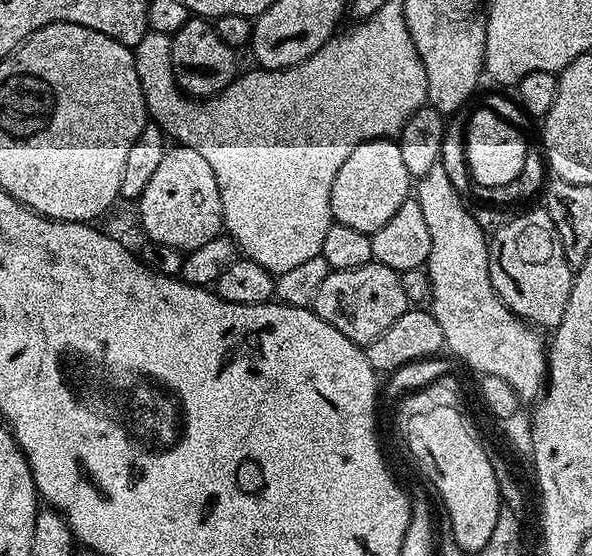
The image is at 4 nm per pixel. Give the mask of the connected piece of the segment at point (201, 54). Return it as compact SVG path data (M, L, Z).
M192 18L170 37L170 60L180 73L180 87L191 98L209 98L218 95L239 75L239 53L216 34L213 23L206 18Z

